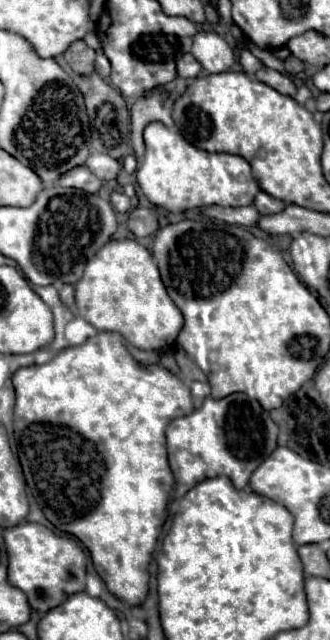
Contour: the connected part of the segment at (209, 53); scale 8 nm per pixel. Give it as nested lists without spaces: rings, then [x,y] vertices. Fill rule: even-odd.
[[[197,32],[193,38],[191,54],[209,74],[229,70],[235,60],[229,44],[215,32]]]

